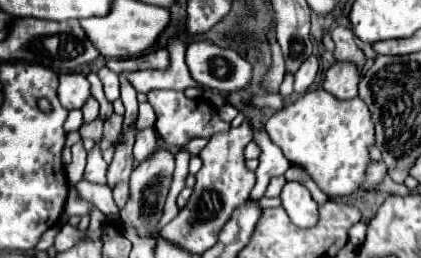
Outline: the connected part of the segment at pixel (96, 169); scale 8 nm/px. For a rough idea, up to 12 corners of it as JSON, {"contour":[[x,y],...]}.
{"contour":[[99,142],[87,152],[85,178],[107,182],[107,162]]}

